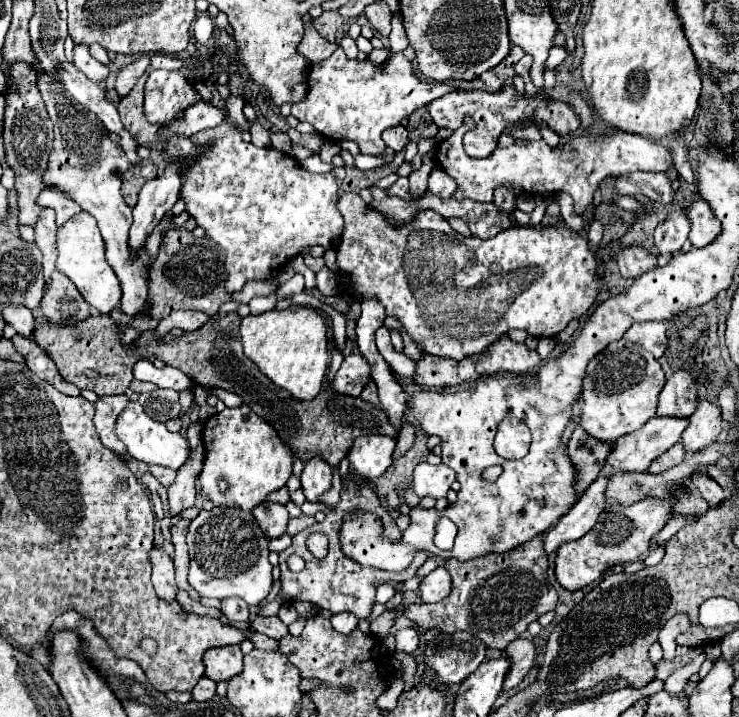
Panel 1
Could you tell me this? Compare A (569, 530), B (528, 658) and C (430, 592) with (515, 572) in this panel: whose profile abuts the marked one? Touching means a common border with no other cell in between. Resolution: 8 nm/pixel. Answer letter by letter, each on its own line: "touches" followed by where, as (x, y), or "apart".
A: touches (542, 546)
B: touches (511, 641)
C: touches (450, 590)

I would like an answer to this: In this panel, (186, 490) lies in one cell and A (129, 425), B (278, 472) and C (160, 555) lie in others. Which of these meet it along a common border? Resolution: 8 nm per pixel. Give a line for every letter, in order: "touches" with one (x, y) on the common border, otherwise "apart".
A: touches (184, 462)
B: touches (202, 466)
C: apart

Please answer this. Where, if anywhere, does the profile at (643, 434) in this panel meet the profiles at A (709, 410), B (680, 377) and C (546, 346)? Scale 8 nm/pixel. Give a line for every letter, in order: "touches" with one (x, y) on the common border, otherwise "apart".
A: touches (685, 429)
B: touches (672, 415)
C: apart

